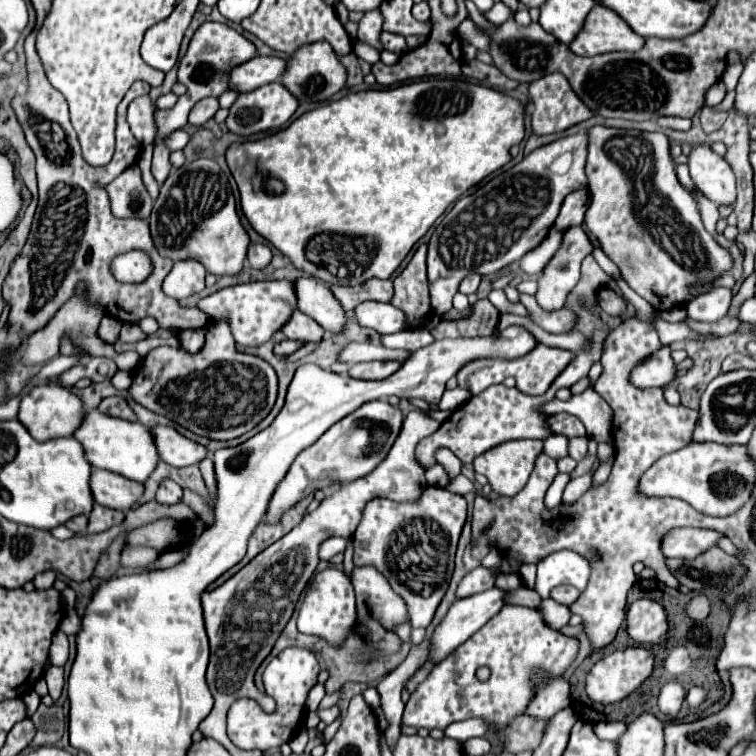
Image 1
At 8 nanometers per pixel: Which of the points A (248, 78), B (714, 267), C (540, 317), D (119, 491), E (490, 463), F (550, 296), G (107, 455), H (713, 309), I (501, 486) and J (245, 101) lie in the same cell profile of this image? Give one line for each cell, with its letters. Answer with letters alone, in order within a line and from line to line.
A
B
C
D
E I
F
G
H
J

